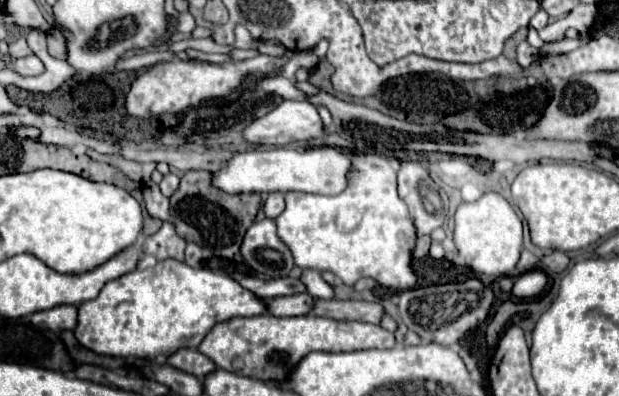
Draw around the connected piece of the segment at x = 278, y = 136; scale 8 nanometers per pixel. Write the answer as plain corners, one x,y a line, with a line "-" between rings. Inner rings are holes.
283,101
279,107
275,107
271,113
267,113
261,119
255,119
245,131
243,137
247,143
253,145
289,145
297,141
309,141
309,139
321,139
327,135
327,129
317,113
317,107
307,101

